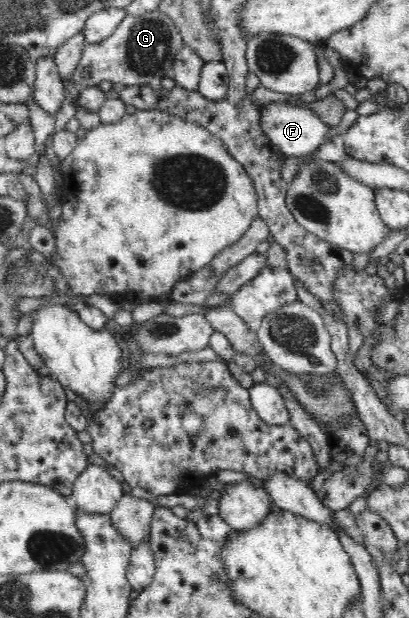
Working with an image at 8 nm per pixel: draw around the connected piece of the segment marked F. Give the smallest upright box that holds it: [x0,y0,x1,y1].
[262,102,333,158]

